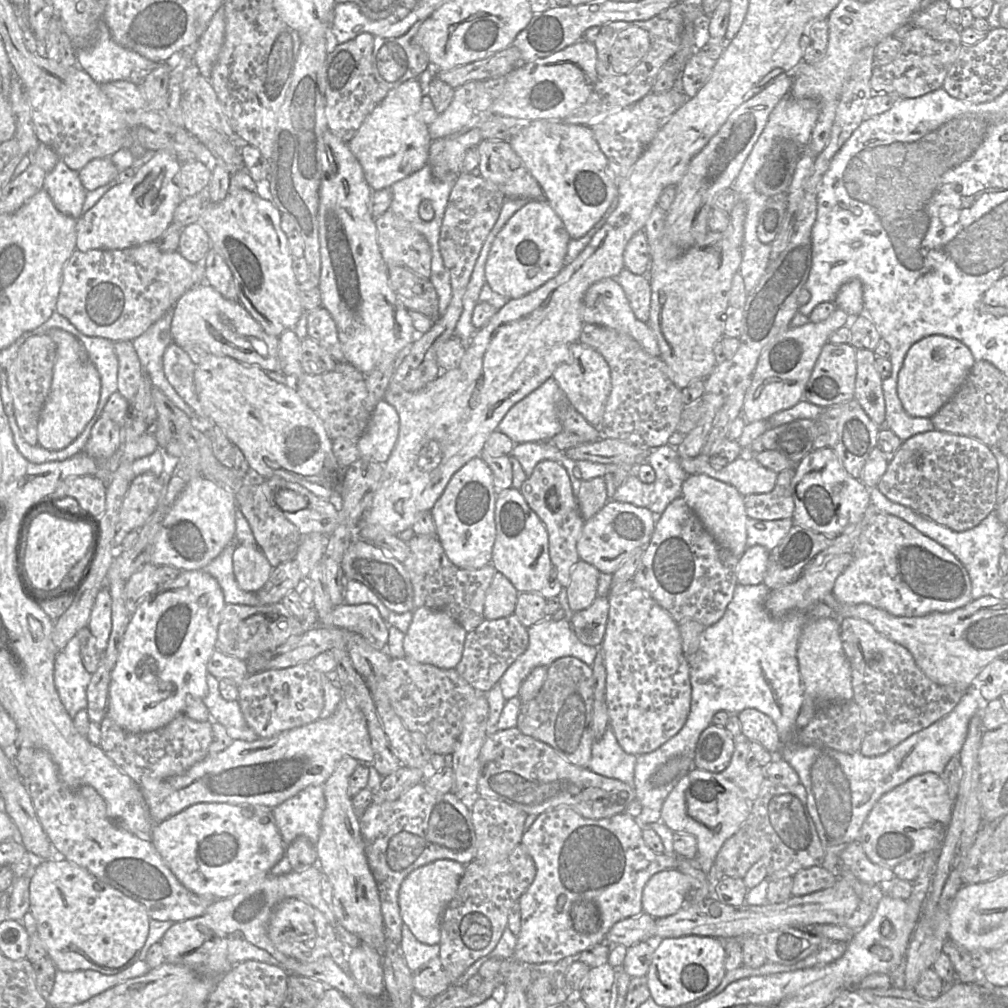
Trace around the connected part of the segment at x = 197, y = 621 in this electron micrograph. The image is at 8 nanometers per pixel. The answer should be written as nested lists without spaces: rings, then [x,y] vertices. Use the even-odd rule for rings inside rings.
[[[201,570],[183,571],[174,580],[158,585],[156,590],[149,595],[138,609],[130,616],[127,629],[119,643],[118,658],[114,668],[111,671],[111,681],[108,693],[108,706],[106,710],[107,717],[116,725],[131,733],[143,733],[157,730],[169,724],[177,716],[186,716],[185,706],[189,699],[204,699],[208,694],[207,683],[207,664],[212,654],[216,650],[215,644],[218,636],[218,627],[222,618],[222,611],[227,604],[224,600],[223,591],[217,580]]]

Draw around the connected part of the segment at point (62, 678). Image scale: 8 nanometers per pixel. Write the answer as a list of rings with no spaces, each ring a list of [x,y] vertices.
[[[73,637],[58,651],[53,678],[61,702],[70,716],[87,707],[87,687],[92,674],[83,665],[78,637]]]

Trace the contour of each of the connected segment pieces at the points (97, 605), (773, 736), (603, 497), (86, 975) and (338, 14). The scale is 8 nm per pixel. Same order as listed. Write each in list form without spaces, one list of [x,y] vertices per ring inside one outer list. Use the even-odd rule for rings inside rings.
[[[107,589],[97,594],[87,627],[96,638],[96,647],[104,653],[112,629],[111,596]]]
[[[744,709],[737,714],[742,735],[761,744],[772,755],[780,755],[783,743],[773,720],[756,709]]]
[[[604,477],[584,481],[576,495],[579,512],[586,522],[593,517],[609,500]]]
[[[140,959],[113,975],[105,975],[95,970],[57,970],[47,1002],[49,1006],[80,1004],[116,985],[146,975],[150,970],[149,965]]]
[[[353,2],[336,4],[330,30],[336,38],[337,45],[352,40],[362,33],[382,35],[392,25],[405,18],[408,10],[401,5],[387,18],[372,20],[364,15],[358,5]]]

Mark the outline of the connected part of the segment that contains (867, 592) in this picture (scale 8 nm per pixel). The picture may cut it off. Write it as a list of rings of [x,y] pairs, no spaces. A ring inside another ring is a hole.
[[[881,512],[871,520],[859,536],[853,558],[836,579],[831,593],[842,603],[866,603],[902,617],[950,612],[967,605],[972,600],[969,574],[954,554],[905,520]]]

